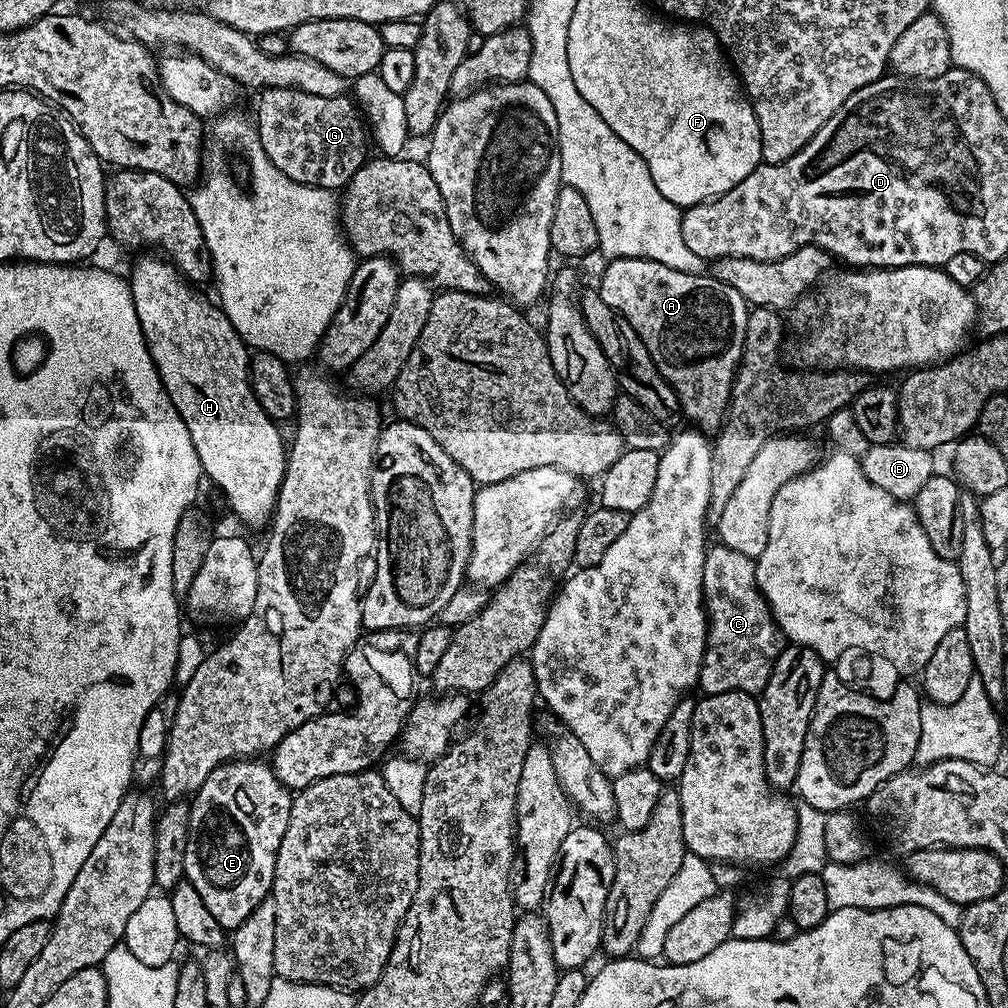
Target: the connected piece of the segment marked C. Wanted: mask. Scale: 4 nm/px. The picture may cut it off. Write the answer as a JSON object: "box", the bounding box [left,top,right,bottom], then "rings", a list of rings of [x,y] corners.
{"box":[699,542,786,696],"rings":[[[719,542],[713,543],[706,554],[704,563],[704,607],[708,613],[708,637],[702,654],[699,691],[704,696],[723,692],[751,692],[759,694],[768,684],[774,670],[774,662],[786,646],[786,637],[772,617],[760,587],[756,585],[756,561],[738,550]]]}

